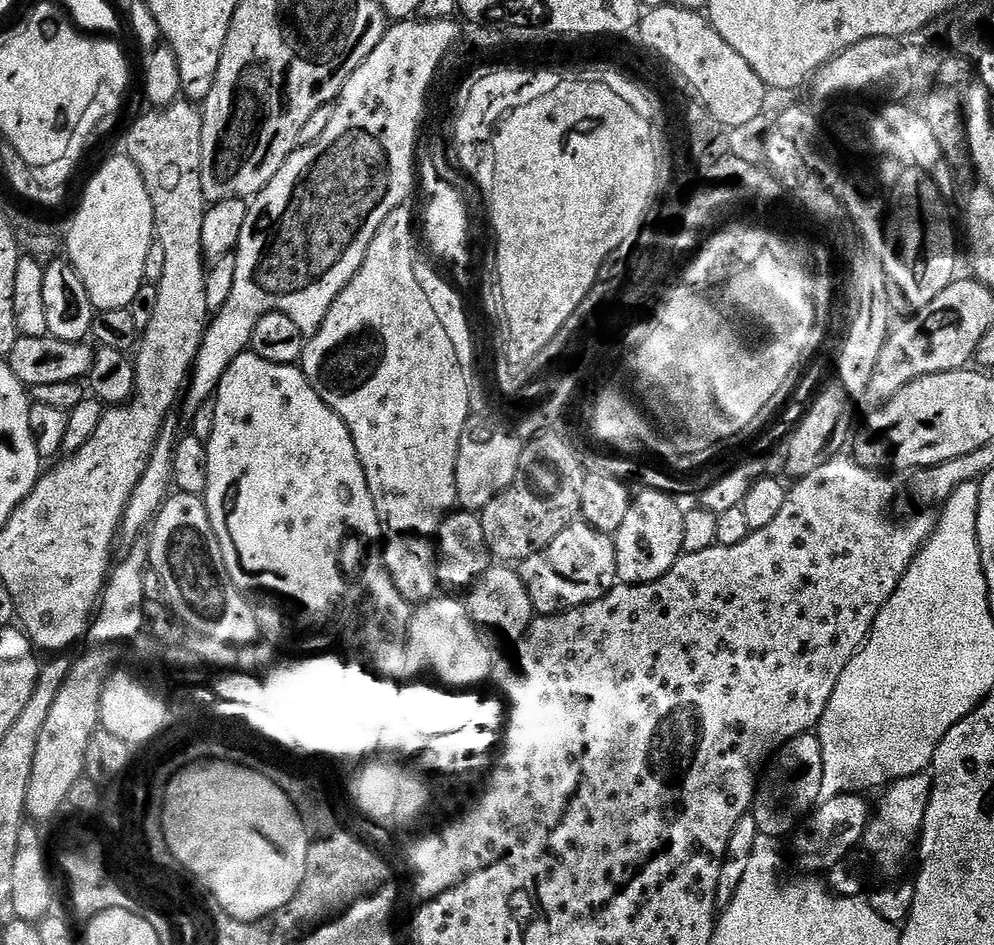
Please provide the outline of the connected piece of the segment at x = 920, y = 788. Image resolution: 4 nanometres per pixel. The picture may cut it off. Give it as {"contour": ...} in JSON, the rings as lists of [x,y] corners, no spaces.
{"contour":[[[919,772],[887,785],[882,792],[884,797],[880,800],[880,809],[877,812],[875,809],[871,813],[868,828],[864,831],[863,847],[875,871],[877,868],[881,878],[884,879],[884,885],[876,893],[875,891],[871,893],[870,902],[874,910],[878,910],[882,918],[886,918],[886,922],[897,926],[907,921],[910,910],[914,906],[914,890],[916,889],[913,872],[914,857],[918,852],[920,831],[924,828],[926,806],[930,806],[932,781],[931,775]]]}

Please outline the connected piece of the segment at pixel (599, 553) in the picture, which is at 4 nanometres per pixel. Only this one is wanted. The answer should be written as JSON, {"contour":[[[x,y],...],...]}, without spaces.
{"contour":[[[577,522],[566,526],[566,530],[562,530],[562,534],[558,534],[558,538],[550,542],[550,546],[546,546],[546,550],[538,550],[538,554],[530,554],[530,558],[519,561],[518,571],[526,586],[526,594],[530,594],[533,613],[536,616],[557,616],[559,612],[569,612],[571,608],[586,606],[616,587],[616,542],[609,533]]]}

